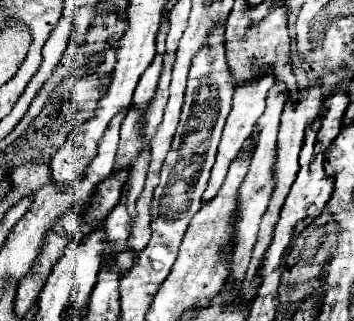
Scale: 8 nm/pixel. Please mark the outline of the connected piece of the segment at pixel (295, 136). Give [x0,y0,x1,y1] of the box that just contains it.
[240,83,323,296]

